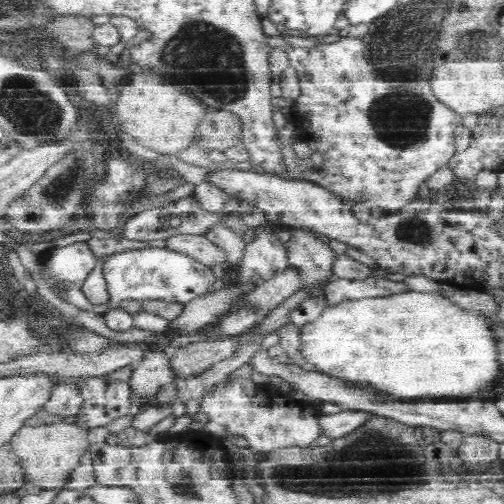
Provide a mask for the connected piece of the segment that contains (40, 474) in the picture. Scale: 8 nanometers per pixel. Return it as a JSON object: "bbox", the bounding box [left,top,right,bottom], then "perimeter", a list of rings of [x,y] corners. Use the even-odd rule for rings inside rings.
{"bbox":[10,423,90,488],"perimeter":[[[58,423],[44,426],[23,426],[10,441],[12,450],[19,458],[26,482],[39,485],[39,488],[61,488],[70,472],[80,463],[81,457],[90,448],[87,442],[89,429],[77,424]]]}

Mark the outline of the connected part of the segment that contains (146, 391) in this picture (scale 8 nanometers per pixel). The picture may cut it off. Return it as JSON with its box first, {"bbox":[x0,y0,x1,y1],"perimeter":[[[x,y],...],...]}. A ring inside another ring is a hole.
{"bbox":[128,350,173,402],"perimeter":[[[151,350],[133,367],[128,387],[133,397],[144,402],[153,401],[162,386],[173,382],[173,373],[169,368],[167,353]]]}

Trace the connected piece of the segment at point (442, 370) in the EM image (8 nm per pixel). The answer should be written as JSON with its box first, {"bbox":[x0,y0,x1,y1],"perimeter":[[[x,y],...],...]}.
{"bbox":[297,291,500,400],"perimeter":[[[410,291],[404,294],[387,296],[382,298],[361,298],[356,300],[346,300],[338,302],[332,306],[327,306],[318,318],[312,322],[304,323],[299,327],[300,342],[297,343],[297,358],[301,363],[312,364],[316,371],[337,381],[342,381],[349,386],[355,386],[372,393],[386,392],[392,398],[398,400],[412,400],[412,398],[452,398],[456,396],[458,400],[468,400],[478,397],[491,379],[497,377],[500,372],[496,364],[496,353],[494,343],[492,343],[492,333],[490,333],[490,323],[478,315],[473,315],[460,305],[452,302],[447,296],[438,293],[421,293]]]}

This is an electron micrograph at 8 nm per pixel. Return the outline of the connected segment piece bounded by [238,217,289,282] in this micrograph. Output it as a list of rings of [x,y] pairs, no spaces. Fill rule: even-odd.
[[[268,217],[254,230],[254,239],[247,244],[243,259],[239,265],[239,280],[262,274],[267,281],[288,264],[287,245],[272,232]]]

